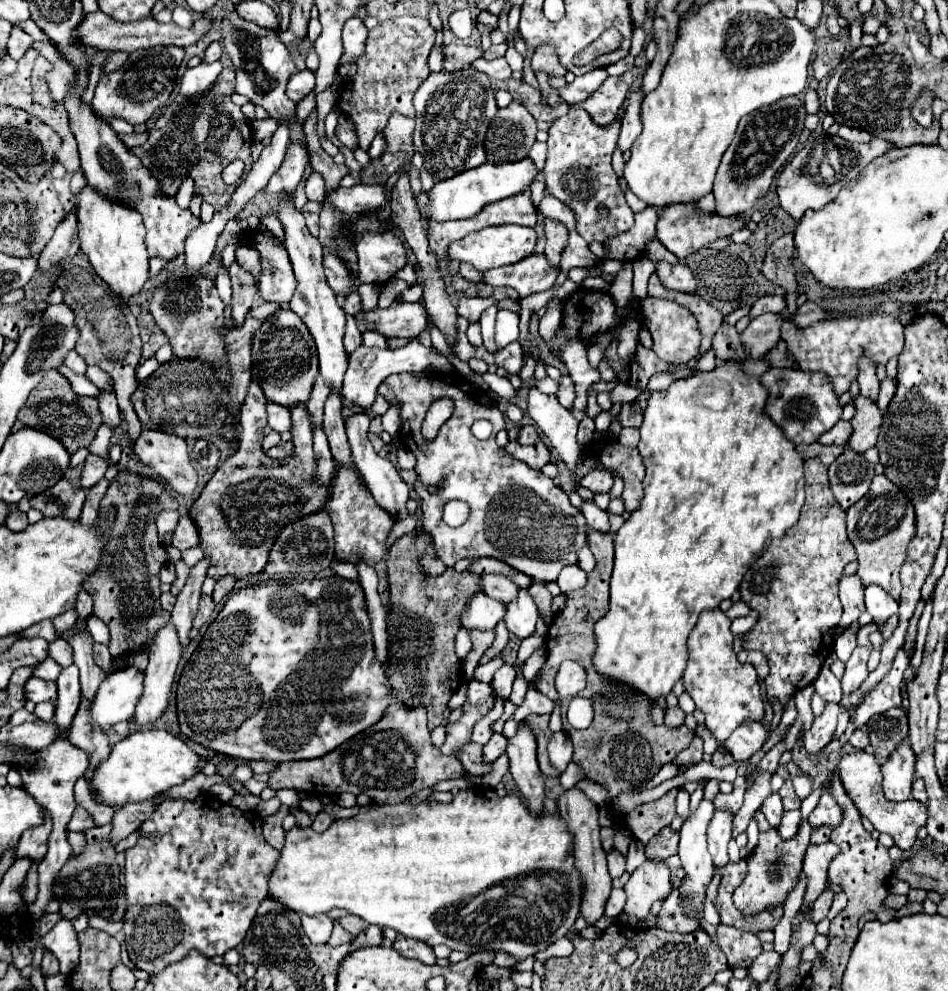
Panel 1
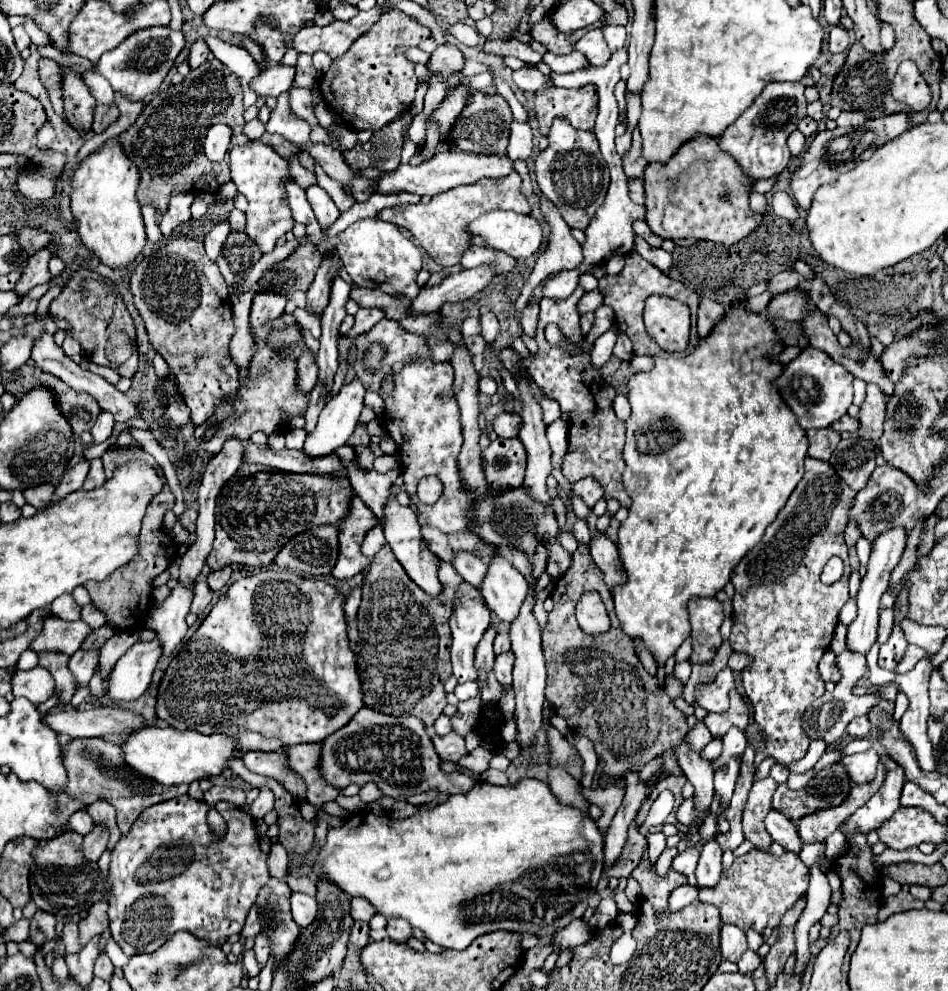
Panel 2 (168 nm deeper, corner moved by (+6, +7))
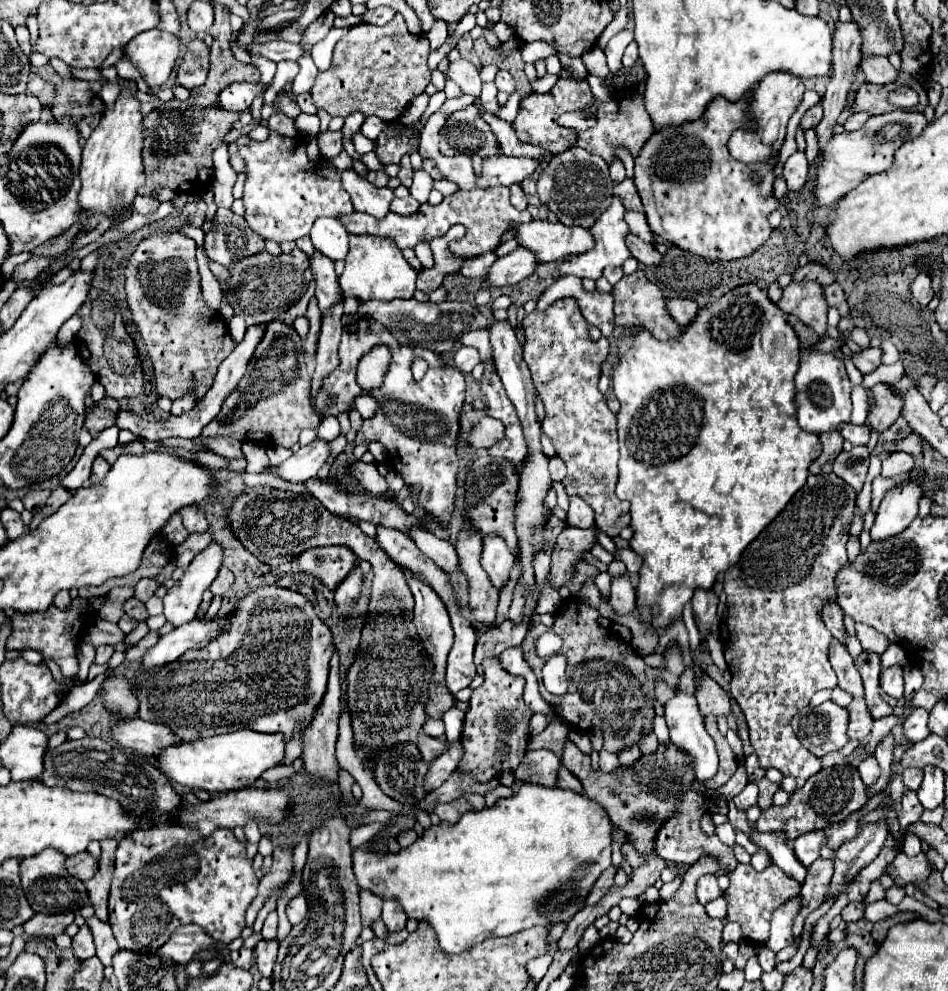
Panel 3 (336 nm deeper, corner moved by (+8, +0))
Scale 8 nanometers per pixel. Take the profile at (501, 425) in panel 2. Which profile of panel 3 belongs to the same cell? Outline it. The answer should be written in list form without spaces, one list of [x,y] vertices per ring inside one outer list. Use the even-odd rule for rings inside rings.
[[[481,417],[481,421],[469,431],[469,439],[467,443],[475,449],[481,449],[481,447],[491,447],[493,443],[497,443],[499,439],[503,437],[503,423],[499,423],[497,419],[493,417]]]

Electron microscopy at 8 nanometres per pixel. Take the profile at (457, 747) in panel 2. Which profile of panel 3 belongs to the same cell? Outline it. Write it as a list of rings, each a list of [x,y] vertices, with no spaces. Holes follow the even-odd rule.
[[[419,735],[417,747],[419,747],[419,751],[421,751],[423,761],[425,761],[425,763],[431,763],[433,759],[439,757],[439,751],[443,751],[443,741],[433,739],[433,737],[429,737],[429,735]]]

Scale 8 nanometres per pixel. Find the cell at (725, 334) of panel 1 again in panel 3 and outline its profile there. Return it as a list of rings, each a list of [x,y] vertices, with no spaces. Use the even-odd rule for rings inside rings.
[[[667,299],[665,309],[673,317],[675,323],[685,327],[697,315],[699,305],[695,301],[687,301],[687,299]]]

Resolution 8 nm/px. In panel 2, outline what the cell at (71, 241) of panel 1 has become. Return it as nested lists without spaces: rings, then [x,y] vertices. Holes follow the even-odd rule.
[[[43,248],[39,252],[35,252],[29,262],[27,262],[27,268],[25,272],[21,274],[21,280],[17,282],[17,288],[15,292],[21,292],[23,296],[37,284],[45,284],[49,282],[51,274],[49,274],[49,268],[47,268],[47,262],[51,258],[51,250],[49,248]]]

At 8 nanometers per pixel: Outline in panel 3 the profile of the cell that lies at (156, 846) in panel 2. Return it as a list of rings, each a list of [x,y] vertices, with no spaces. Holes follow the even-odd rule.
[[[167,821],[149,829],[139,829],[119,841],[109,895],[109,925],[119,947],[129,951],[155,951],[177,927],[187,923],[205,927],[207,933],[221,943],[231,943],[245,929],[245,911],[257,895],[257,885],[253,861],[247,857],[245,845],[235,839],[233,831],[215,831],[209,839],[199,839],[193,827],[179,827]]]

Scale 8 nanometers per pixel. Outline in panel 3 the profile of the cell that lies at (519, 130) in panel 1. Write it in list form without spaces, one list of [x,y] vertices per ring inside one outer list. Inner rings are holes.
[[[467,105],[459,111],[455,111],[445,127],[441,129],[441,143],[439,143],[441,155],[475,155],[491,157],[499,153],[497,137],[493,135],[491,127],[481,119],[475,105]]]

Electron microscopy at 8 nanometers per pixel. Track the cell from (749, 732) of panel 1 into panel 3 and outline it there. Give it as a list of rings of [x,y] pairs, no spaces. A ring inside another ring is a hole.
[[[707,673],[697,681],[695,685],[695,697],[701,705],[701,715],[707,717],[707,715],[729,715],[731,713],[731,695],[721,689]]]

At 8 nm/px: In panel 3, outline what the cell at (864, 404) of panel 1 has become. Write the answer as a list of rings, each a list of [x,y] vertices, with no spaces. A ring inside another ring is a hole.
[[[877,383],[873,391],[875,391],[875,407],[869,411],[867,421],[873,429],[883,433],[901,415],[903,399],[897,391],[893,391],[891,385],[887,387],[887,383]]]

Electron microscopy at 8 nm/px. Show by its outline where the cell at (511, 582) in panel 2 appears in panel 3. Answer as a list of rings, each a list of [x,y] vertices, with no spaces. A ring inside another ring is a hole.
[[[483,535],[483,553],[481,567],[487,571],[493,587],[503,587],[509,579],[509,571],[513,567],[515,555],[507,547],[505,539],[499,535]]]

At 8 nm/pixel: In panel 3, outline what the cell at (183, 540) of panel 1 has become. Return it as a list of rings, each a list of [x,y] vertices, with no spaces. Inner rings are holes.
[[[187,507],[187,511],[181,511],[183,517],[183,525],[187,527],[189,533],[203,533],[209,529],[209,521],[205,517],[205,513],[197,507]]]

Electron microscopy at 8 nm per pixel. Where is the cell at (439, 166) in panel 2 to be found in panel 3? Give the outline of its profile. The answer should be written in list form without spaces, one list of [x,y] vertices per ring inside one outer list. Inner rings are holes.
[[[493,155],[483,161],[483,175],[477,177],[479,187],[513,185],[531,177],[537,169],[537,161],[531,157],[507,157]]]

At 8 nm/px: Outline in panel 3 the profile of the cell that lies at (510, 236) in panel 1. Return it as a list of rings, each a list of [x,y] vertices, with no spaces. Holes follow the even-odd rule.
[[[531,221],[515,225],[519,231],[517,239],[529,251],[535,251],[537,259],[543,261],[561,261],[569,255],[581,255],[595,247],[595,239],[585,227],[567,227],[561,221]]]

